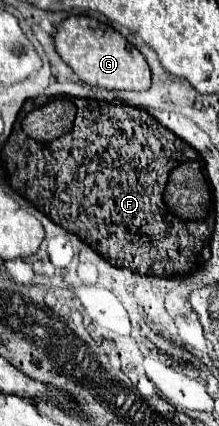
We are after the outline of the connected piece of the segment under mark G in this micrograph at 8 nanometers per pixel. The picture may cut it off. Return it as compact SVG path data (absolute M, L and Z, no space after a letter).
M69 16L65 18L59 26L57 32L53 36L55 40L55 50L57 54L63 58L63 62L67 62L71 66L71 70L85 82L91 86L103 86L109 90L147 90L151 86L151 70L143 58L143 54L139 54L139 50L135 46L129 46L127 40L113 30L111 26L99 26L99 20L91 18L91 16Z

